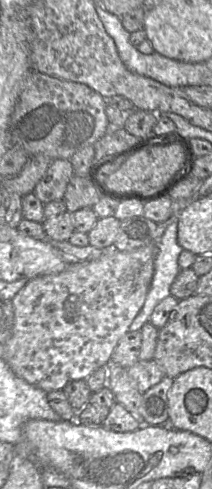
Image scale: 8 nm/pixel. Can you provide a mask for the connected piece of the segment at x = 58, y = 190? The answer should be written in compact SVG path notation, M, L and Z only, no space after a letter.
M68 159L53 160L32 193L43 204L54 200L63 200L66 187L73 175L74 170Z

